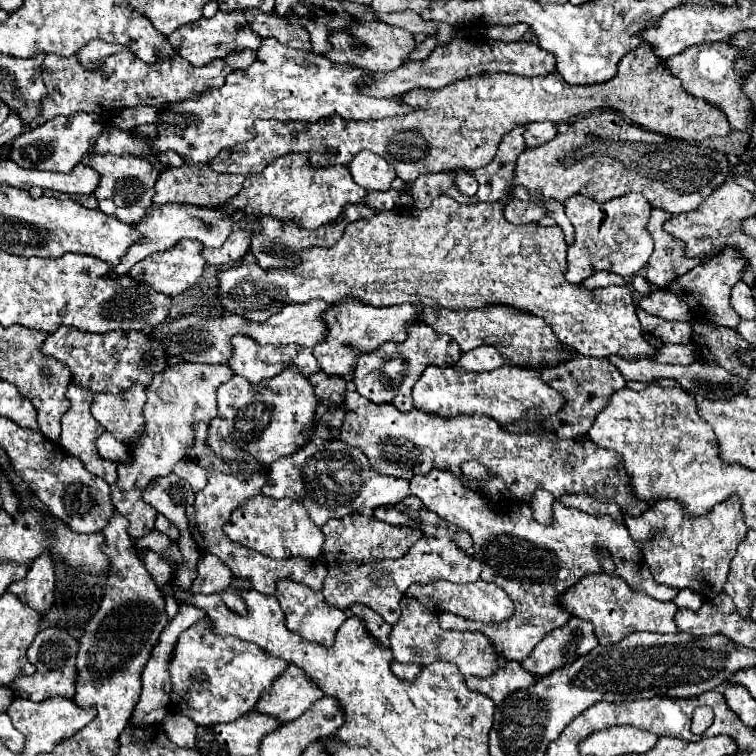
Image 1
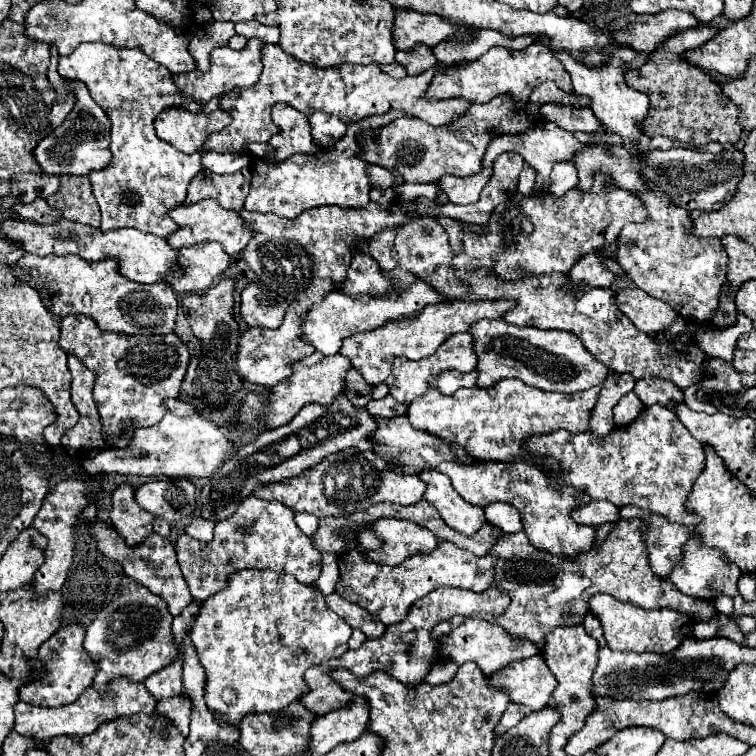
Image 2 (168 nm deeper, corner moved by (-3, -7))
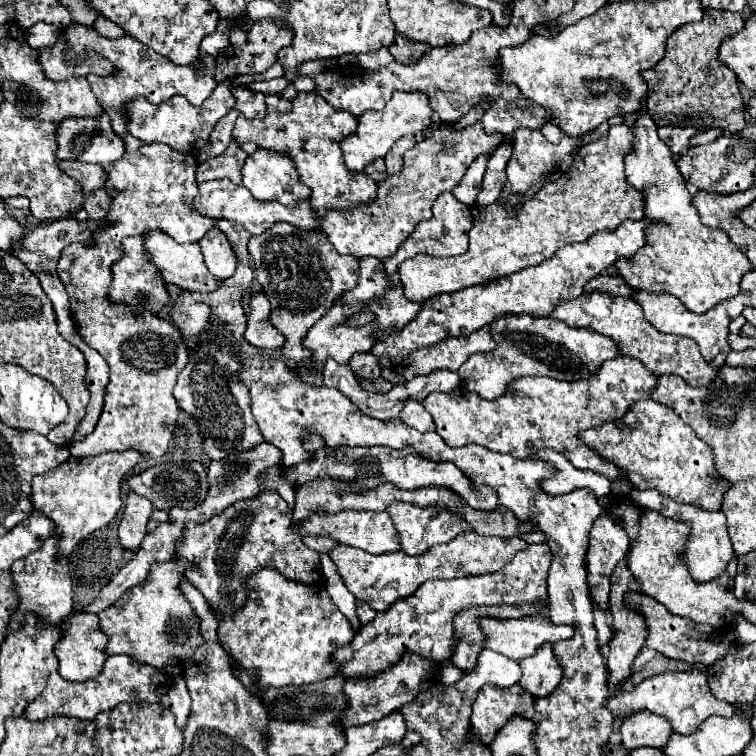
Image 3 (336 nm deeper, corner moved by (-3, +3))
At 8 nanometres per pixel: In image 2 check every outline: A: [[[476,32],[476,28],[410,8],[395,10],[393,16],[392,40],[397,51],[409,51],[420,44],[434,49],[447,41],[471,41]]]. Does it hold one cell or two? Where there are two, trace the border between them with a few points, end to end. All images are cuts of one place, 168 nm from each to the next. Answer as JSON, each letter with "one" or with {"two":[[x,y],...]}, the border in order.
{"A":"one"}

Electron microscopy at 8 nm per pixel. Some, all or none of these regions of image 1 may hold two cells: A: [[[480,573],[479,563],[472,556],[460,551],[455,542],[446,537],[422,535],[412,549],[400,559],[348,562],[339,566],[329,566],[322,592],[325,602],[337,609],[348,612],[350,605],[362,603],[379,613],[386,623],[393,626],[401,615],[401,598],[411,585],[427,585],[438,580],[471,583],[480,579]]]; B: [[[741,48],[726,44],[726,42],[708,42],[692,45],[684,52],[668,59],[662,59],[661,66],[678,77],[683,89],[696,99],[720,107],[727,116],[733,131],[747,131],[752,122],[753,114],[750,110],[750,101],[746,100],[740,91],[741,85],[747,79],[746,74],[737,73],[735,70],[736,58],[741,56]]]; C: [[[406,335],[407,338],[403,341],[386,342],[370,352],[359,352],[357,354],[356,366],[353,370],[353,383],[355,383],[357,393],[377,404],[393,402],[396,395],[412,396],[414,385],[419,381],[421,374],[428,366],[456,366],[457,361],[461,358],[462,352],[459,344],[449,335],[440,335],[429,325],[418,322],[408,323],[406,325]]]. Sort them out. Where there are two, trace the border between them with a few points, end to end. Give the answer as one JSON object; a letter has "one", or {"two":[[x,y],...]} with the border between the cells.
{"A":"one","B":"one","C":"one"}

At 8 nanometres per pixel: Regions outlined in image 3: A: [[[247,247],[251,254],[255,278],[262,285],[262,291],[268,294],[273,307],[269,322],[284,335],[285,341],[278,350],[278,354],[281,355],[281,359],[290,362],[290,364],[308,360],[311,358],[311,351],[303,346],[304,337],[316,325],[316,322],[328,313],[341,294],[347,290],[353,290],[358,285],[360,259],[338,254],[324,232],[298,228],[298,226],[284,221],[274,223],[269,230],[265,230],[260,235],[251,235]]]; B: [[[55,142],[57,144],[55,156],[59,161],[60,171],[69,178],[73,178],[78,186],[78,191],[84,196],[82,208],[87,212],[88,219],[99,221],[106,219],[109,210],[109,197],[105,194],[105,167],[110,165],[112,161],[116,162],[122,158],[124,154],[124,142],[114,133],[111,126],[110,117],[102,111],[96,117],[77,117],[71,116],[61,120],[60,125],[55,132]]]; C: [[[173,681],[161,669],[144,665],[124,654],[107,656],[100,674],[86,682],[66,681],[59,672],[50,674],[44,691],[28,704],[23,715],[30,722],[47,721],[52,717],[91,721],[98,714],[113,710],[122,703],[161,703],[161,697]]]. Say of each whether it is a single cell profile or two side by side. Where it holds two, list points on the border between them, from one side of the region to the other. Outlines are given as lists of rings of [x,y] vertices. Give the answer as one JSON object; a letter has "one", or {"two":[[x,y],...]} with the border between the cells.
{"A":"one","B":{"two":[[59,161],[63,159],[76,159],[100,163],[104,167]]},"C":"one"}

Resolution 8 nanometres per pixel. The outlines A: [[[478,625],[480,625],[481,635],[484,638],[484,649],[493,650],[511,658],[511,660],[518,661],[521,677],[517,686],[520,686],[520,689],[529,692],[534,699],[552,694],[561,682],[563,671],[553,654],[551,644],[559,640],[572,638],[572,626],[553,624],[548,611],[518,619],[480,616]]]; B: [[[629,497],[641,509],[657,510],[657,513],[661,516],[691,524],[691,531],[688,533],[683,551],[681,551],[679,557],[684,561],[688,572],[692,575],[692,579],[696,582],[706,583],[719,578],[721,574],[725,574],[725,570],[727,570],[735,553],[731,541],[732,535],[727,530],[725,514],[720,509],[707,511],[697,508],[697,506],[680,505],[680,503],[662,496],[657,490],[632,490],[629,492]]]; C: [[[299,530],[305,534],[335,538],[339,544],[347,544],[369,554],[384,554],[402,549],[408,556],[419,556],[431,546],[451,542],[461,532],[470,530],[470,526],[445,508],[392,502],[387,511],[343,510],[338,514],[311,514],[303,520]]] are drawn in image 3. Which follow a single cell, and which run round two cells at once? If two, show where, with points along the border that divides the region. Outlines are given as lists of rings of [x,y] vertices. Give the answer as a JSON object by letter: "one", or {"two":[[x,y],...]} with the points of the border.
{"A":{"two":[[550,644],[544,642],[532,655],[522,657],[518,661]]},"B":"one","C":{"two":[[388,510],[389,518],[396,530],[401,548]]}}

